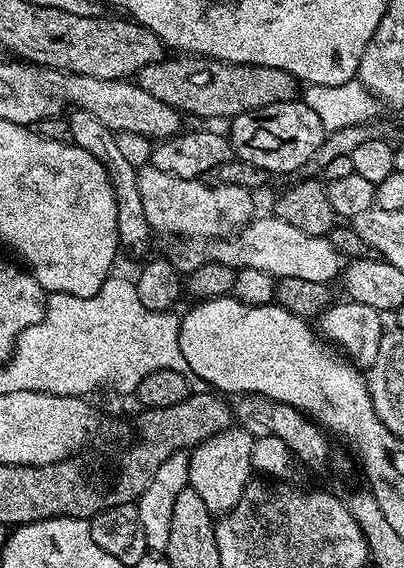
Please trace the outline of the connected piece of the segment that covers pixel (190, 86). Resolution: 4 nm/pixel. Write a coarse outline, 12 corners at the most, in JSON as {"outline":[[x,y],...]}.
{"outline":[[197,55],[148,63],[136,83],[179,113],[234,118],[295,100],[283,69]]}

